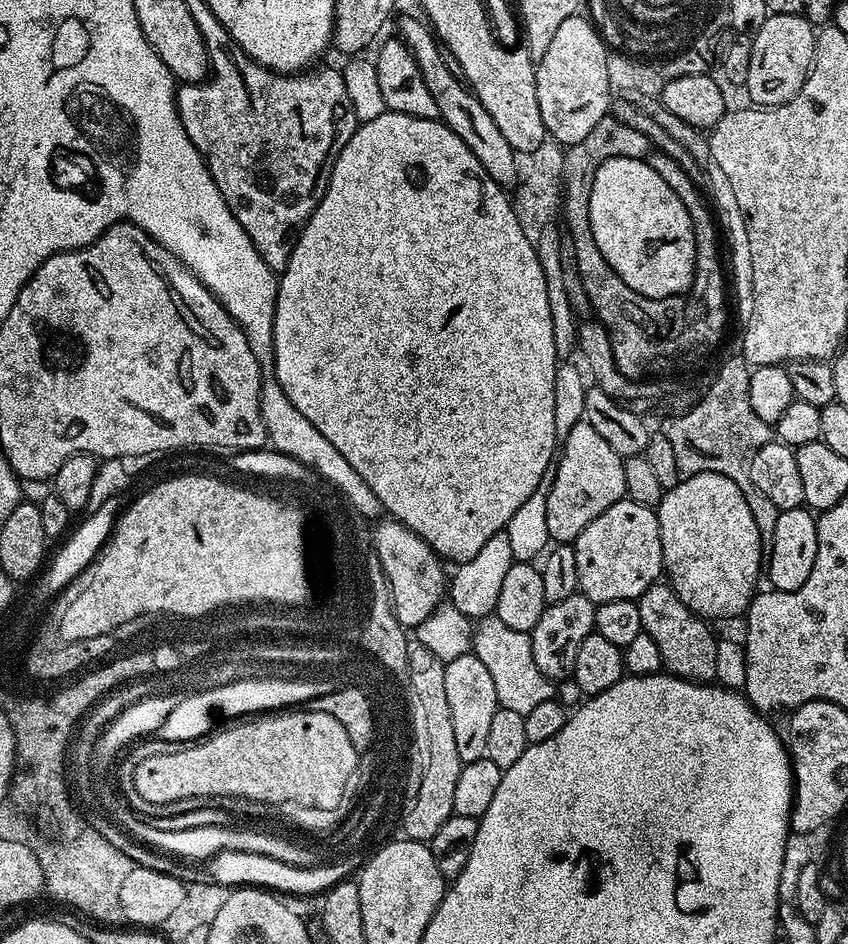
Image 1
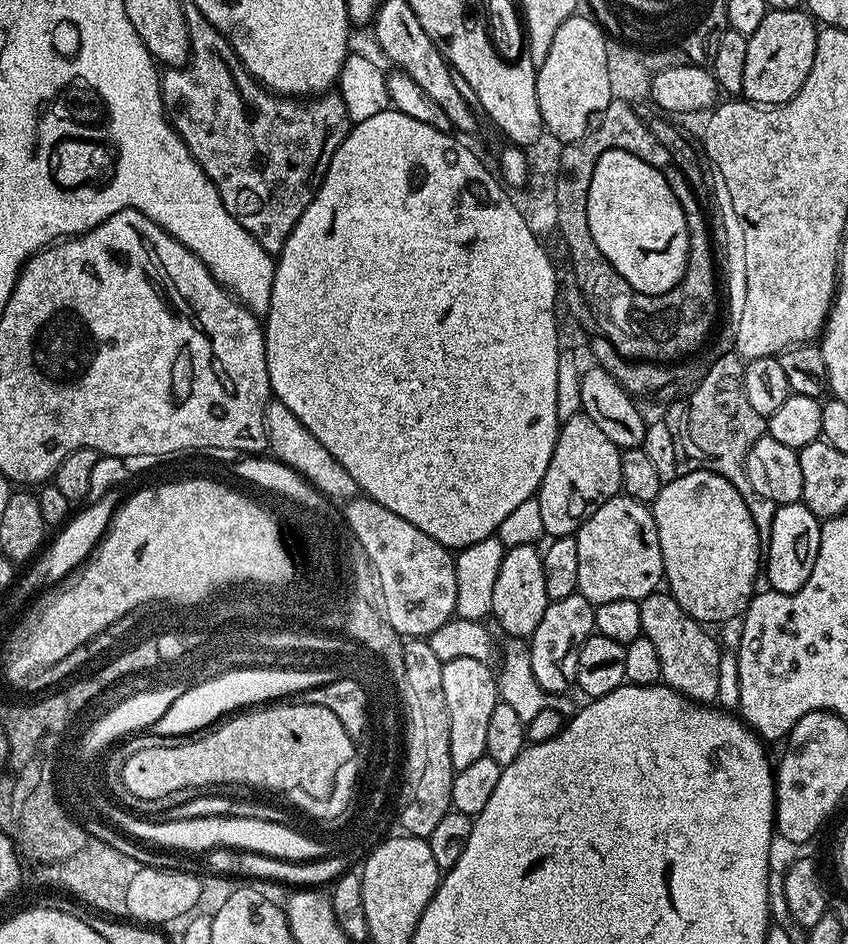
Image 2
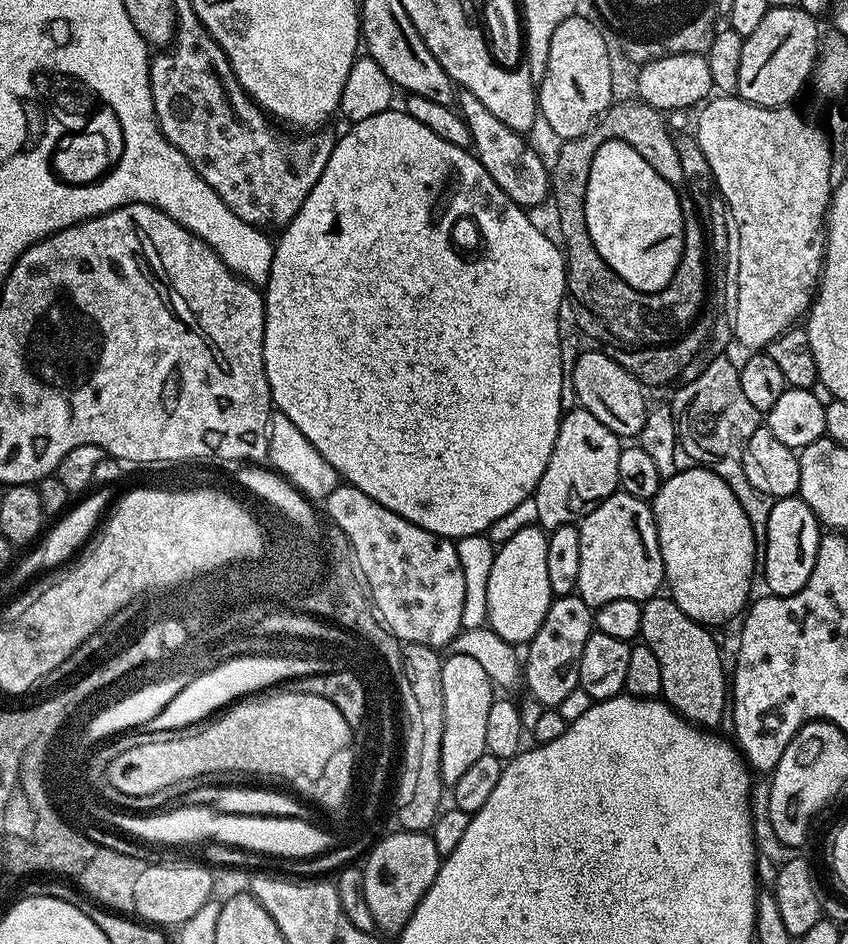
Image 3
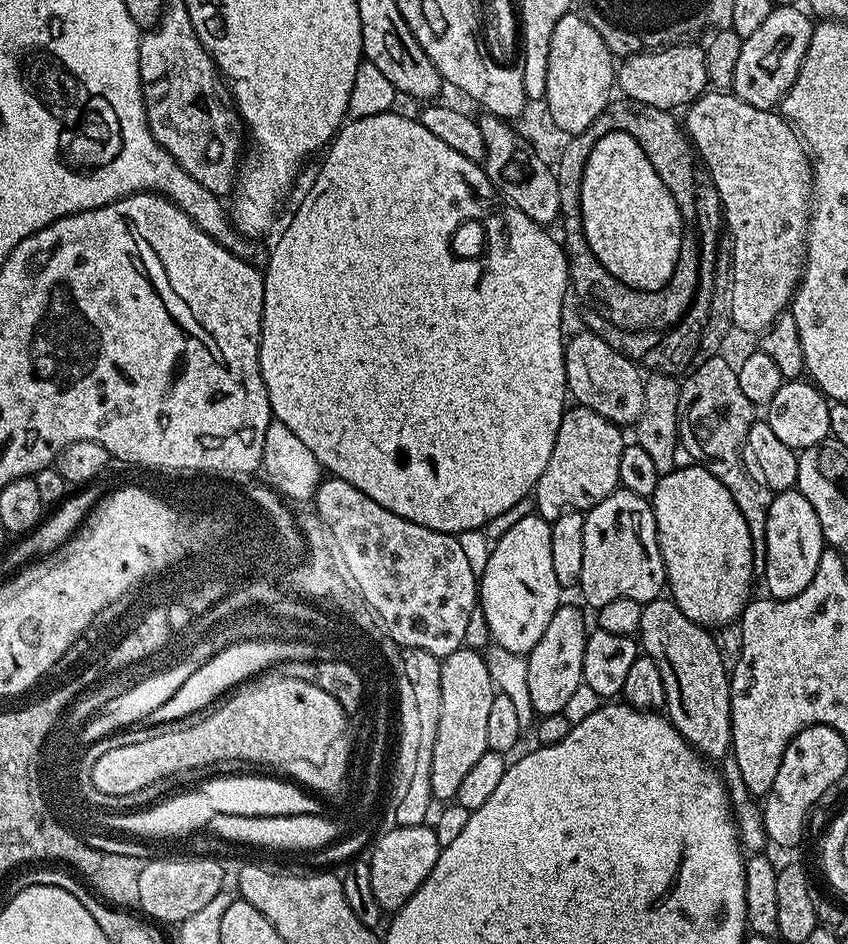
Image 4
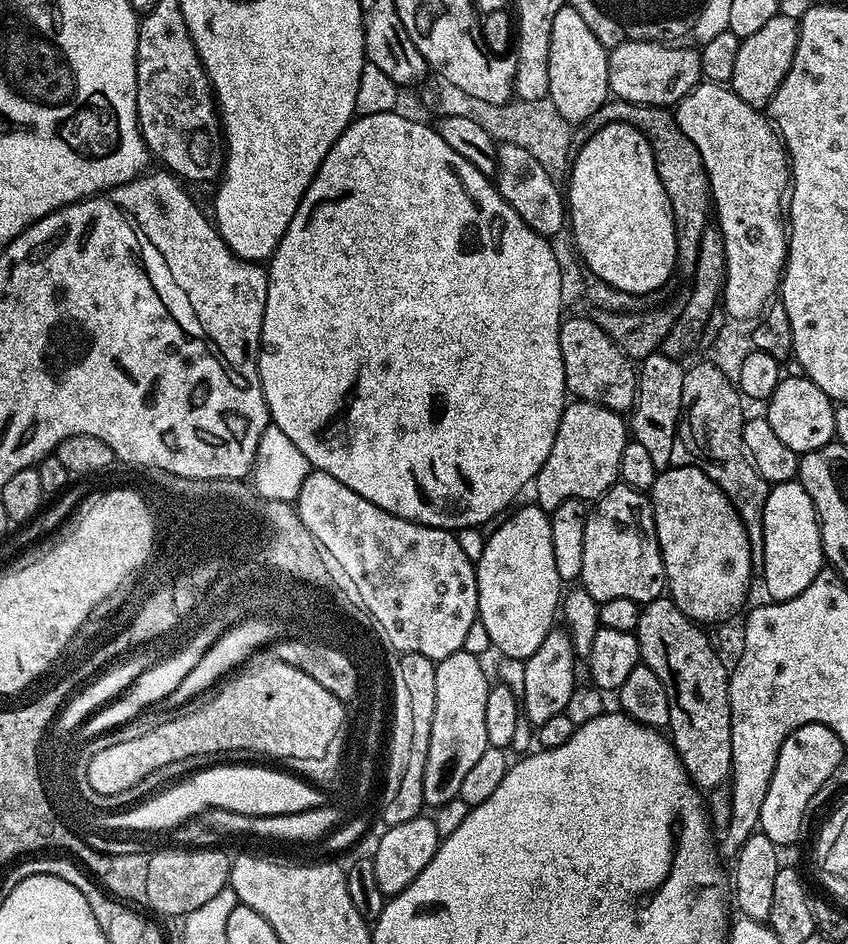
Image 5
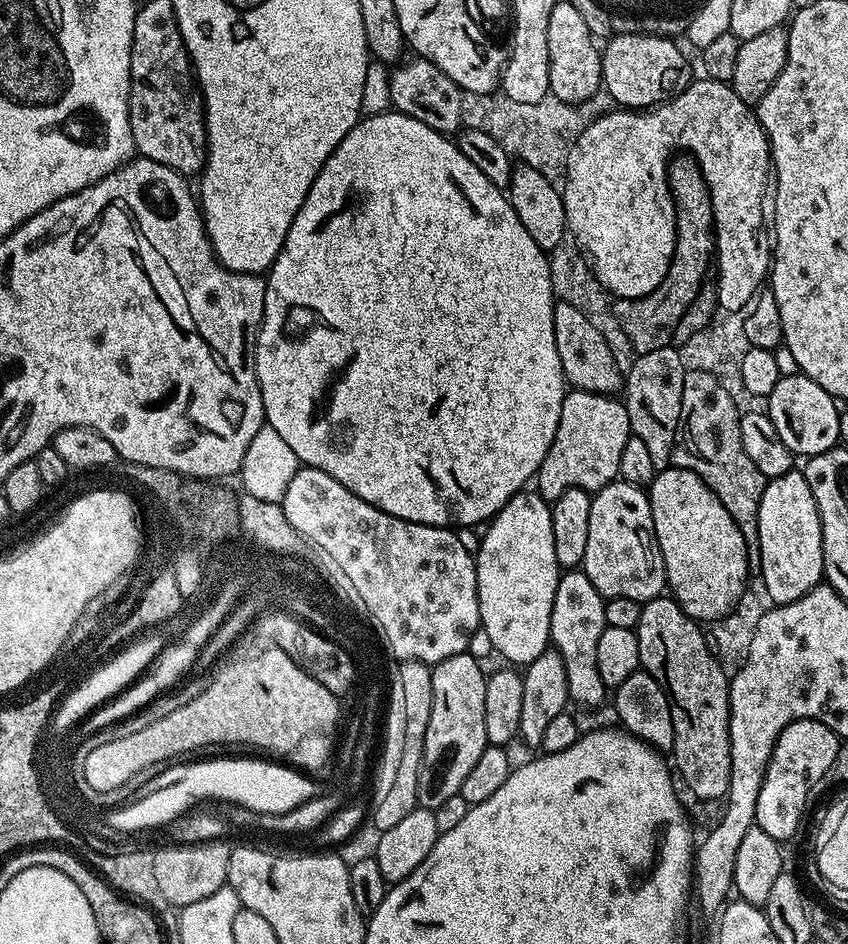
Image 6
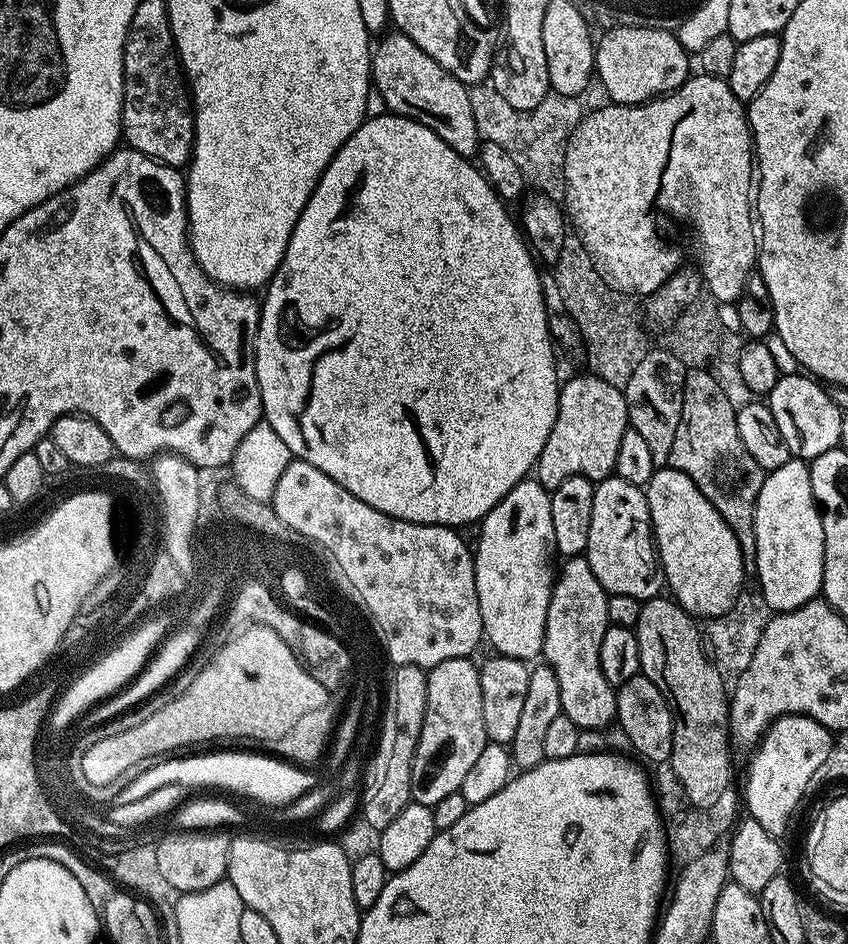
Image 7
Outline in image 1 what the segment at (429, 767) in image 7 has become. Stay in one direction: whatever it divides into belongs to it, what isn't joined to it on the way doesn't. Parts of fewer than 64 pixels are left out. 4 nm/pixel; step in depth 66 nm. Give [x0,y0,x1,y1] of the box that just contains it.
[444,654,498,765]

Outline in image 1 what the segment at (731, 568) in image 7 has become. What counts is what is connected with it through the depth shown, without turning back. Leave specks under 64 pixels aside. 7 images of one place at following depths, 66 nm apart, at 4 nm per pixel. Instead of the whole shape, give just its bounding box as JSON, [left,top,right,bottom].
[655,476,762,621]

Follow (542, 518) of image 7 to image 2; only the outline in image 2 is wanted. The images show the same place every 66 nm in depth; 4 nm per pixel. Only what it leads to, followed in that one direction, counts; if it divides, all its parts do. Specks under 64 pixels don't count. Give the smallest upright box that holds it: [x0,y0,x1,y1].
[491,544,550,638]

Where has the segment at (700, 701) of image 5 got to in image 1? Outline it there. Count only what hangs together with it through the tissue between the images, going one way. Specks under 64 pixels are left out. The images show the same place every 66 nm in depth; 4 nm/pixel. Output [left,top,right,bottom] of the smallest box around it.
[638,582,717,682]

